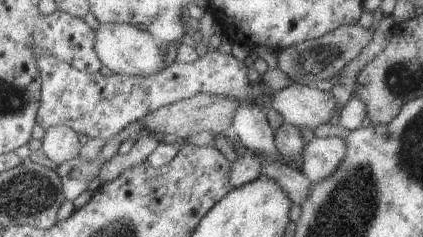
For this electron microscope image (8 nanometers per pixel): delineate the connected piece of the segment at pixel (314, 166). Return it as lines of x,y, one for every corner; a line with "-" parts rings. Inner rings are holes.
340,137
316,138
302,147
300,172
311,182
325,179
336,170
345,155
344,140

